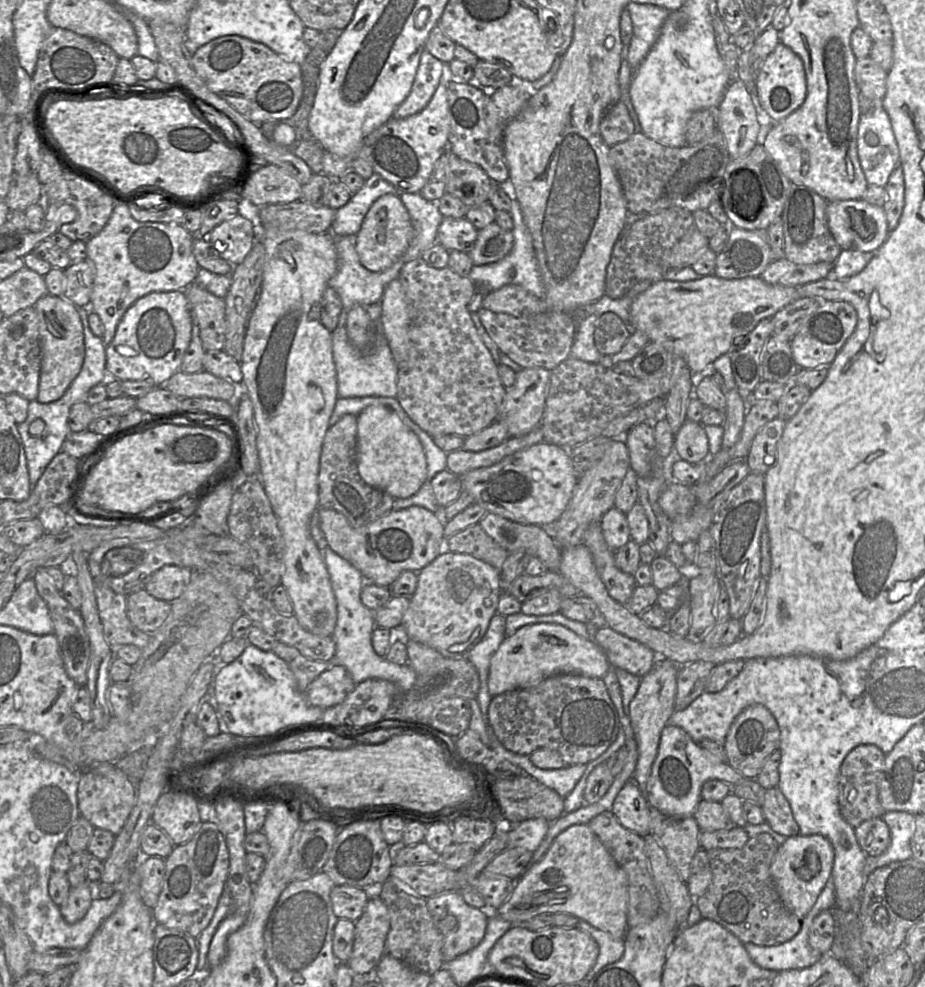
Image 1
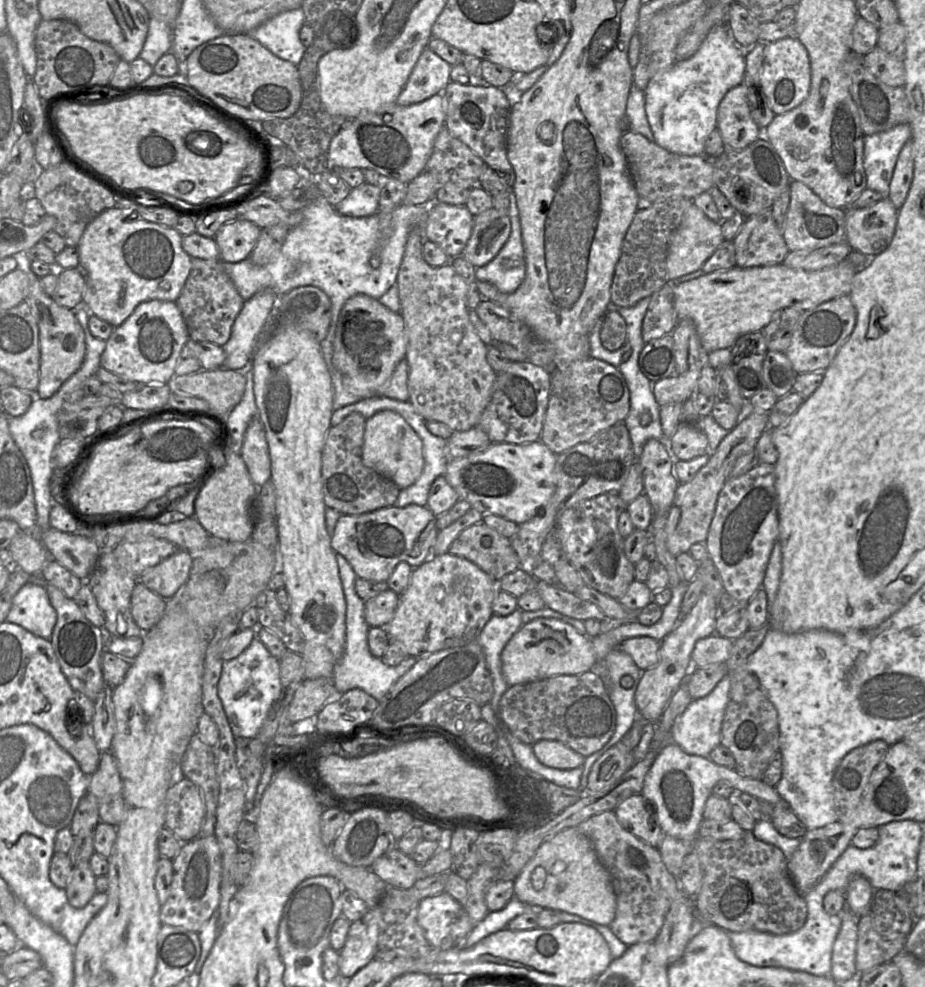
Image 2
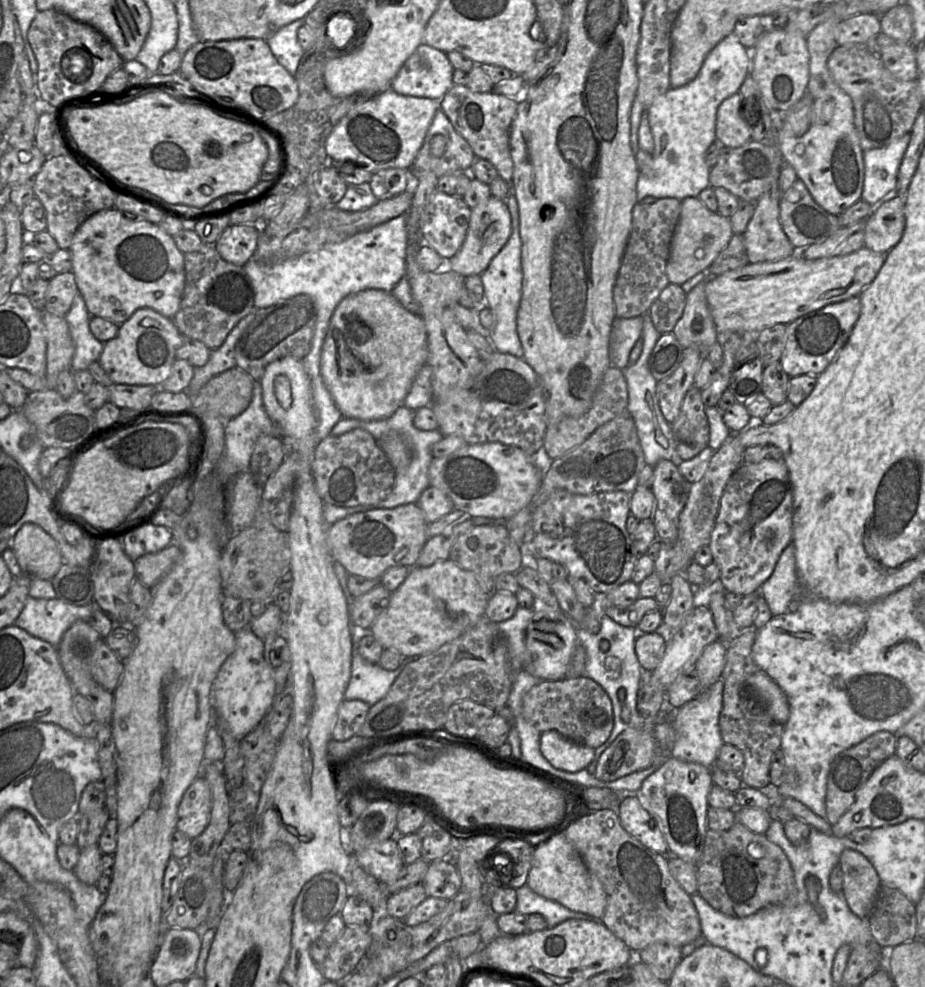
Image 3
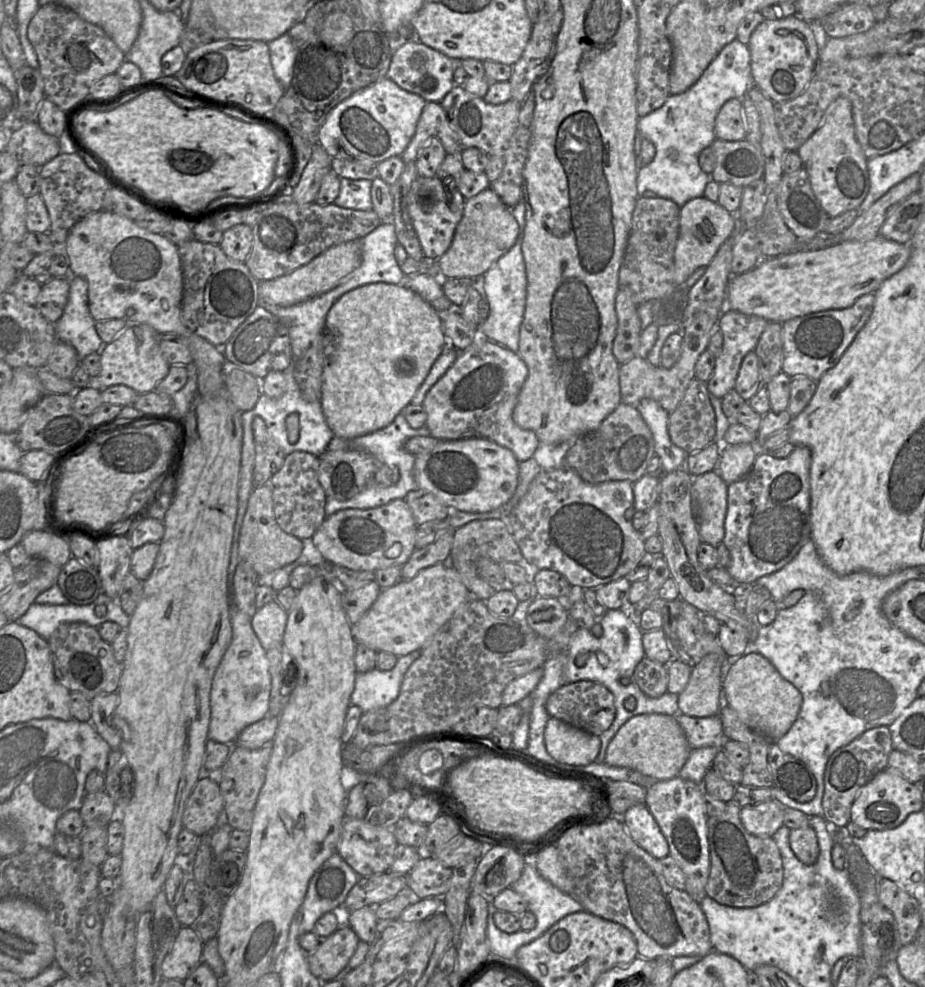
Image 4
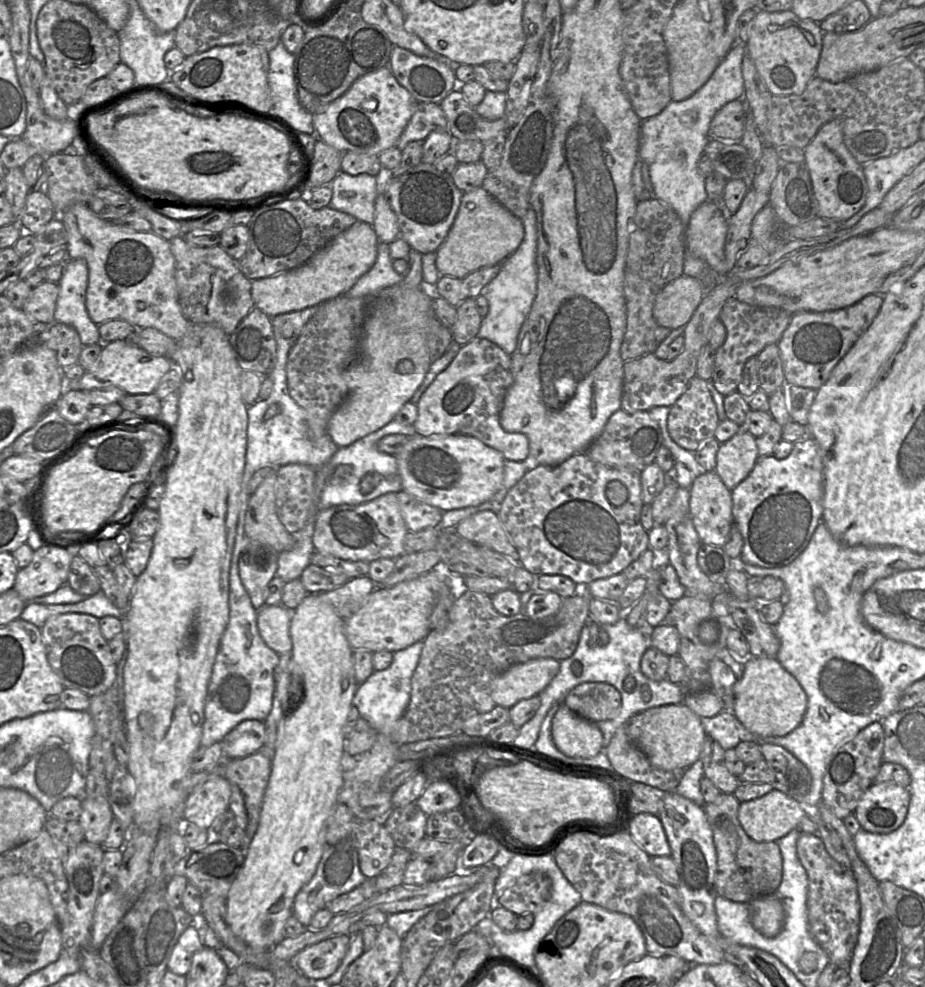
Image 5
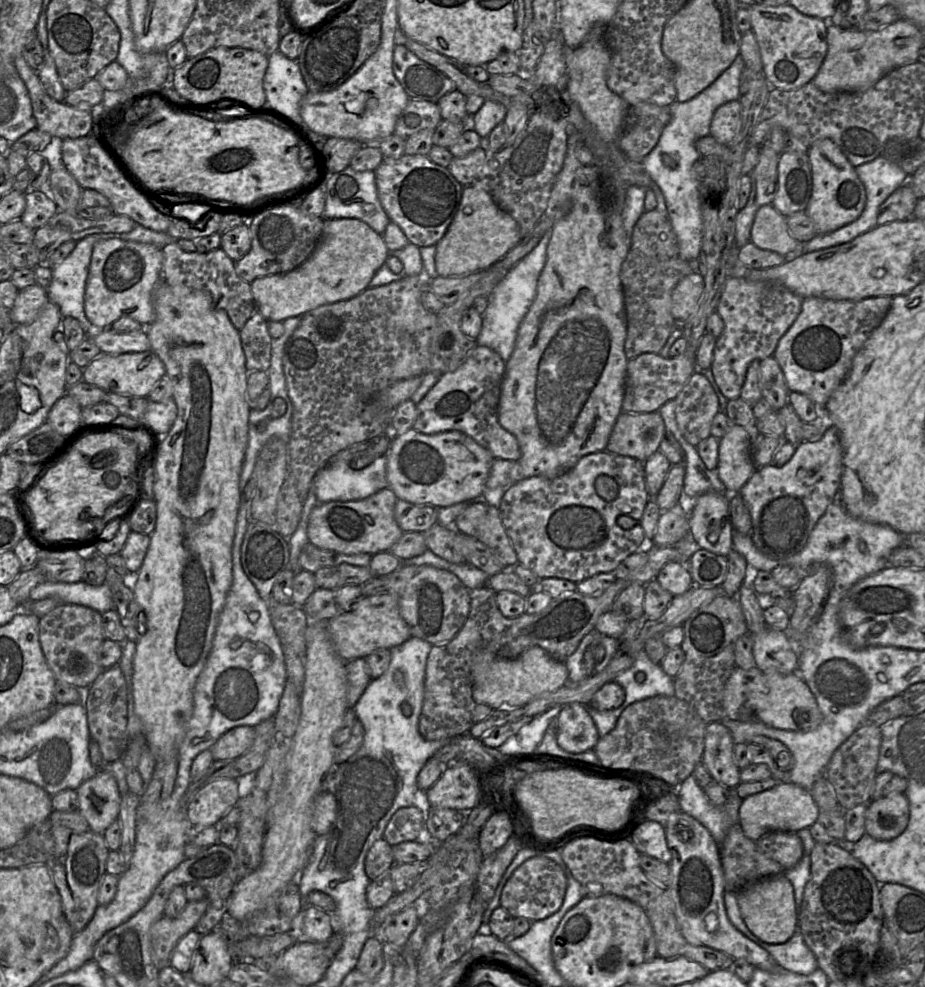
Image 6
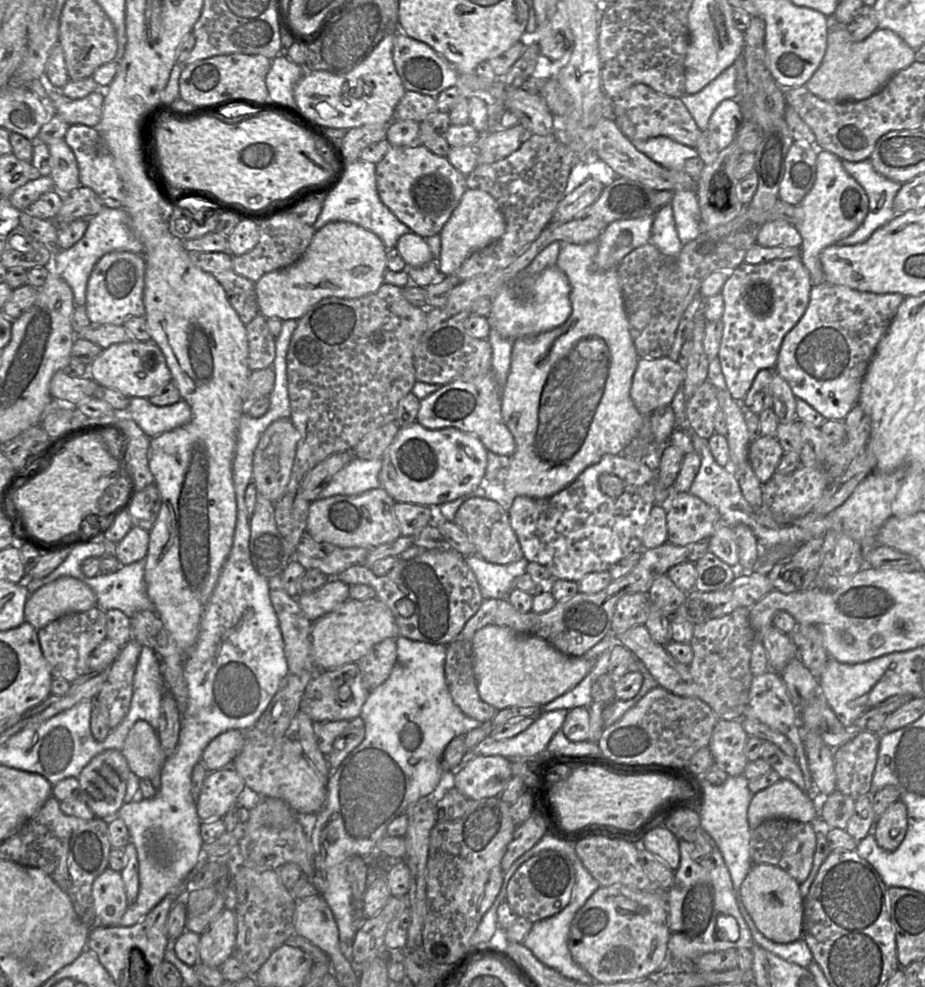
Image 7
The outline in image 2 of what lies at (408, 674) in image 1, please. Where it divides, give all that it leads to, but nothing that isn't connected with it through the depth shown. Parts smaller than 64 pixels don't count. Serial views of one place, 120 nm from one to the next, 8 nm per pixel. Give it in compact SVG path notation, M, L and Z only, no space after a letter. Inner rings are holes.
M336 553L336 561L346 601L346 645L342 657L334 667L332 681L338 694L359 688L380 701L392 685L416 664L418 658L408 656L399 665L389 666L381 658L371 654L368 646L370 626L364 616L365 601L358 596L355 590L357 575L342 555Z

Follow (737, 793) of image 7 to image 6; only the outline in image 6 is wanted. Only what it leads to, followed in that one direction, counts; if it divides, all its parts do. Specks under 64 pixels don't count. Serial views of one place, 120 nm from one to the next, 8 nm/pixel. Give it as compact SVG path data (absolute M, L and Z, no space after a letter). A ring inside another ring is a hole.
M691 774L681 783L676 793L681 810L708 829L720 851L720 845L730 827L740 823L739 808L743 799L739 797L736 789L729 789L729 795L723 805L714 806Z

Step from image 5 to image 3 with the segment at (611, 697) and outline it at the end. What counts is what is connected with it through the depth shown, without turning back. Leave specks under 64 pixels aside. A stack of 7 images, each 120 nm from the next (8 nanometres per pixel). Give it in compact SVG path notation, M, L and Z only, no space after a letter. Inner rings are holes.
M586 676L540 681L524 695L523 716L541 733L556 730L567 739L594 749L606 742L614 727L612 702L608 694Z

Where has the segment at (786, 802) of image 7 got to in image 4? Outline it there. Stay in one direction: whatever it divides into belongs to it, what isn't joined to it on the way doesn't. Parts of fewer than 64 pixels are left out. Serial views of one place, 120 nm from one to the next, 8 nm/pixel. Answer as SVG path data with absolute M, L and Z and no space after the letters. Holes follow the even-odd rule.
M774 799L741 808L740 820L751 834L761 837L773 837L784 825L784 805Z

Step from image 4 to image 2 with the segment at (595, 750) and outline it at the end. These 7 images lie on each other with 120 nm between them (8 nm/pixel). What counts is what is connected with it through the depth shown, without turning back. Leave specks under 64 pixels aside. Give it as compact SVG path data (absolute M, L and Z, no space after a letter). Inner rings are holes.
M540 740L533 745L537 759L545 766L568 770L584 765L586 757L555 740Z

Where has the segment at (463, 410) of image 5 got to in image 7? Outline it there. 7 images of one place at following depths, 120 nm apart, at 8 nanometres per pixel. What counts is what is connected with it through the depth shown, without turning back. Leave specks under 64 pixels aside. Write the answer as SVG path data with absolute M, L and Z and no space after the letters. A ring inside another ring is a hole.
M493 371L472 380L444 384L420 400L416 421L428 429L454 427L476 436L488 452L510 457L515 451L516 444L502 419L501 392Z

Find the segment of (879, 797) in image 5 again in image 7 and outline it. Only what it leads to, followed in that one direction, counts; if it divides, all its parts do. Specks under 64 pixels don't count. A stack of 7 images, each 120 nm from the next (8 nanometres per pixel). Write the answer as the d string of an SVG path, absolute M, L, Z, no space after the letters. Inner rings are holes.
M897 800L876 820L872 833L879 847L894 851L903 842L907 829L907 807L901 800Z

